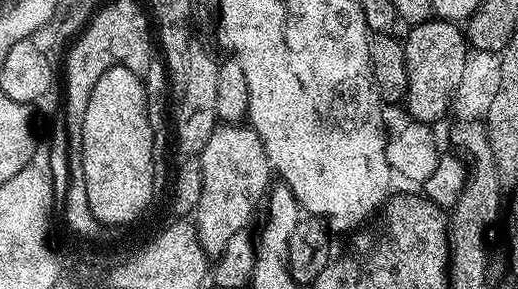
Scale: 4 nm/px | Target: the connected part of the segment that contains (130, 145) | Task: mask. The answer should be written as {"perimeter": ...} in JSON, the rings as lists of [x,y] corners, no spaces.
{"perimeter":[[[124,67],[105,69],[105,73],[97,77],[97,85],[93,85],[92,95],[87,99],[81,142],[85,145],[85,186],[91,191],[91,207],[101,219],[130,219],[135,223],[153,199],[152,161],[149,157],[151,136],[147,132],[147,123],[141,121],[146,99],[147,89],[140,72]]]}

